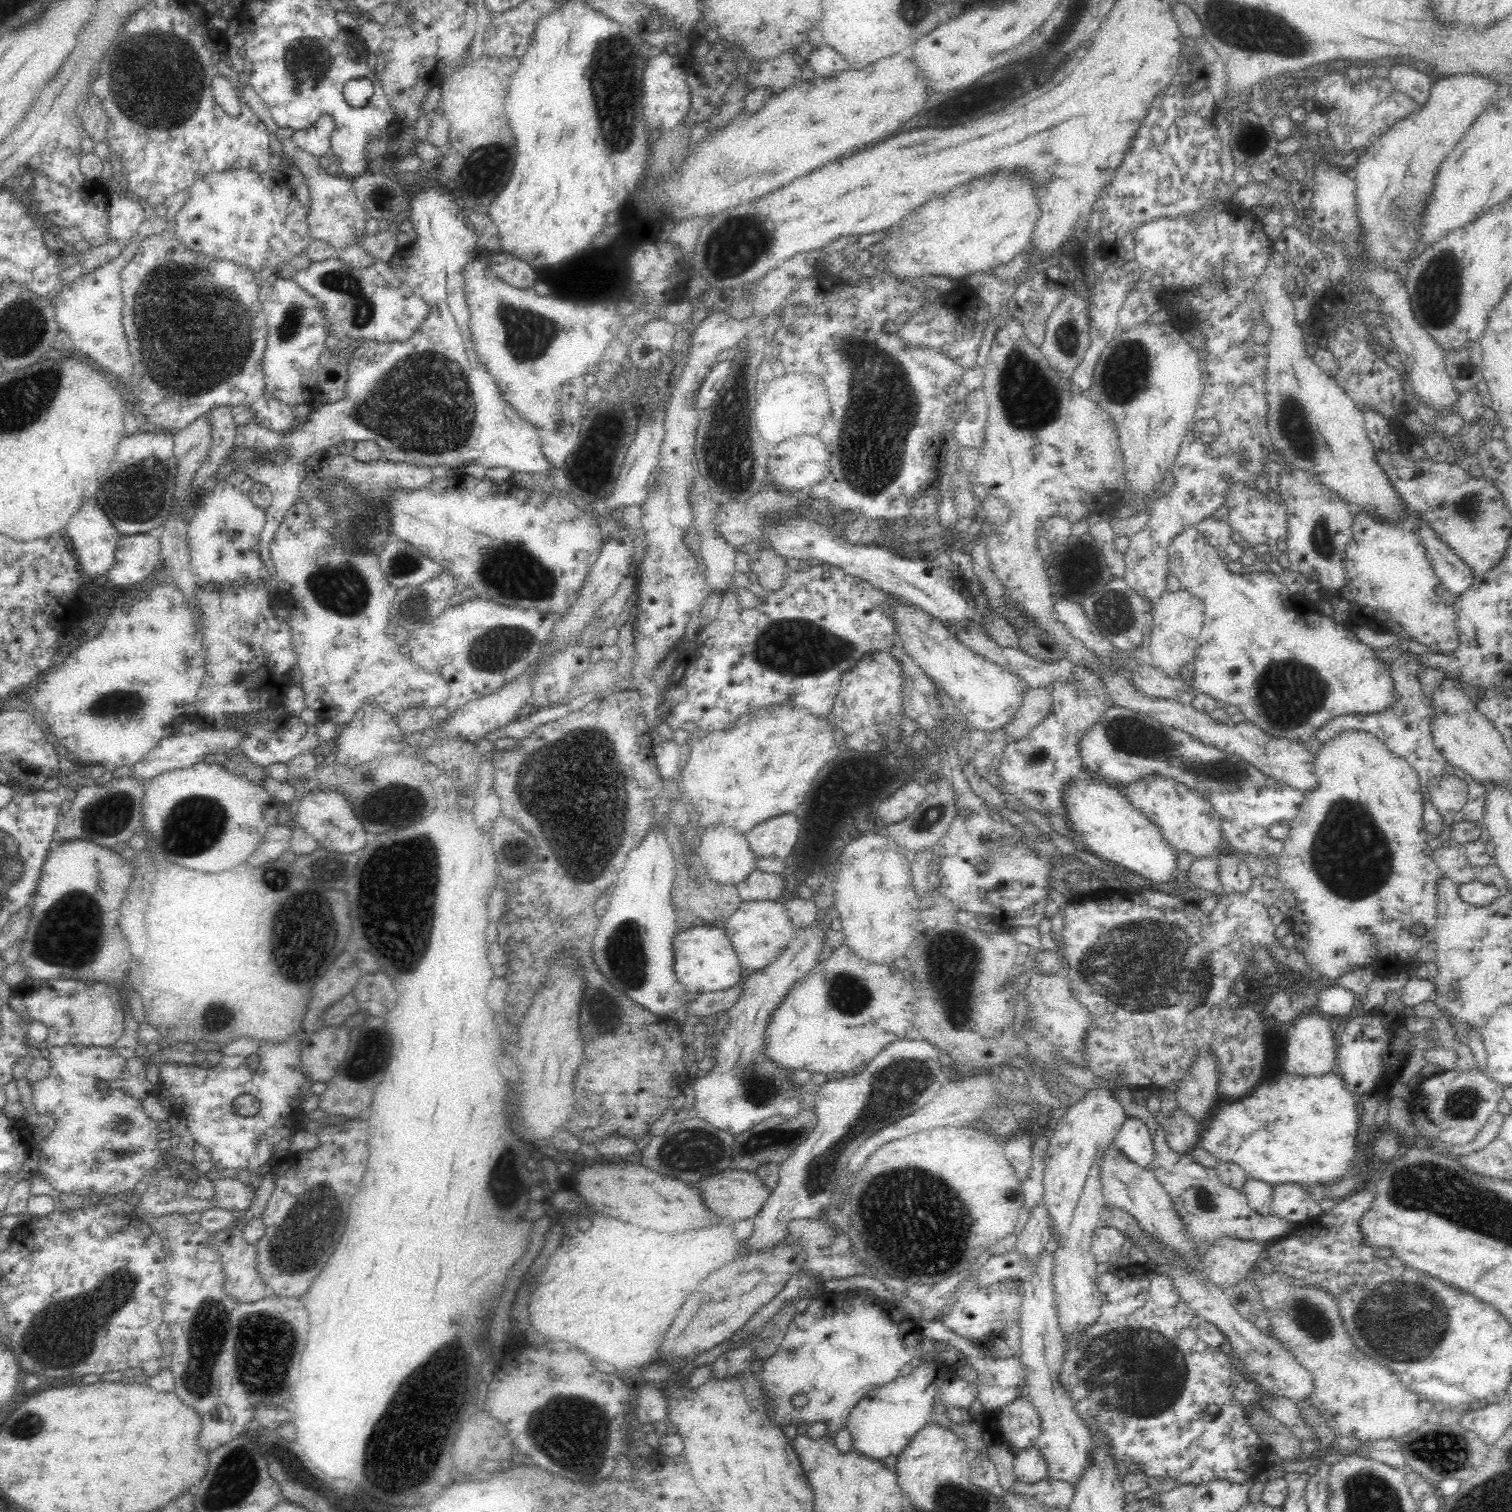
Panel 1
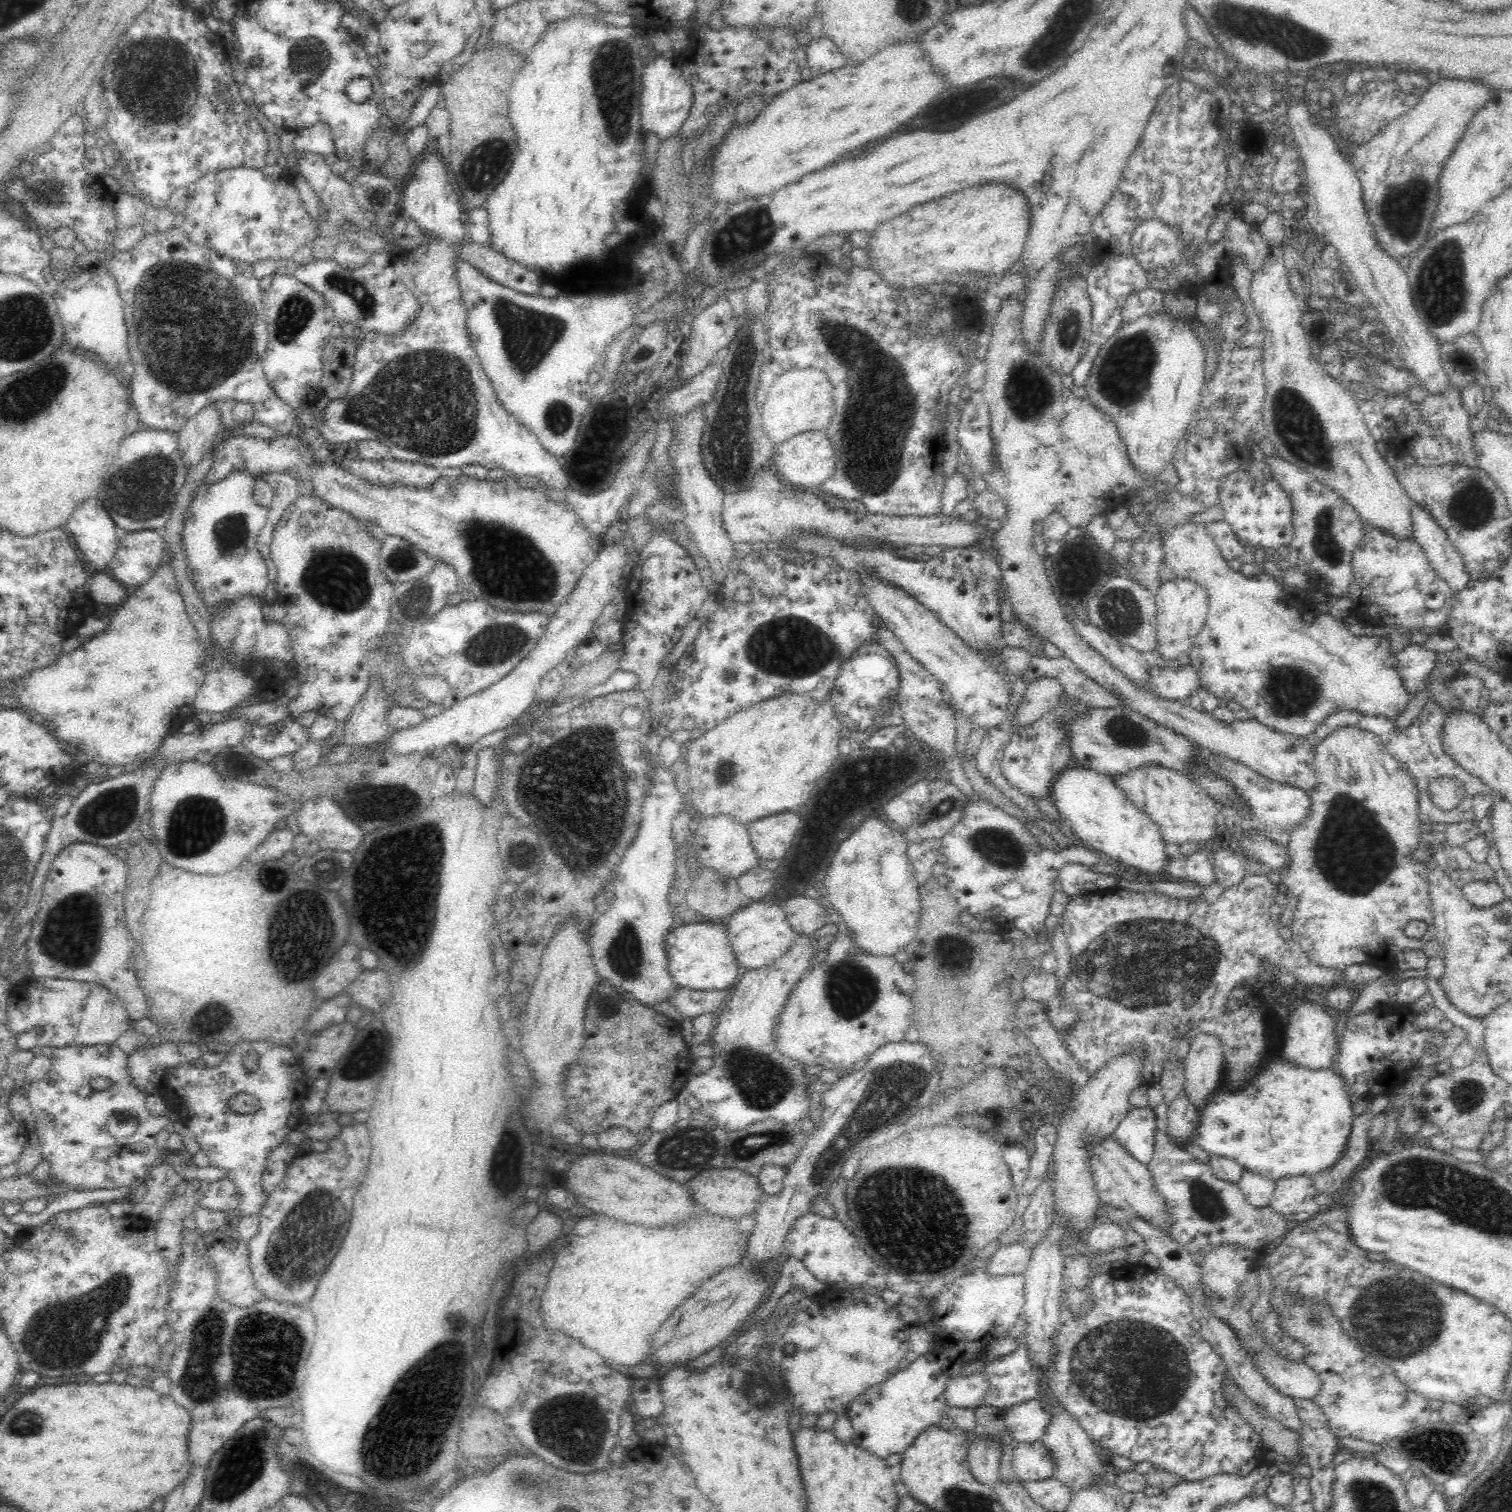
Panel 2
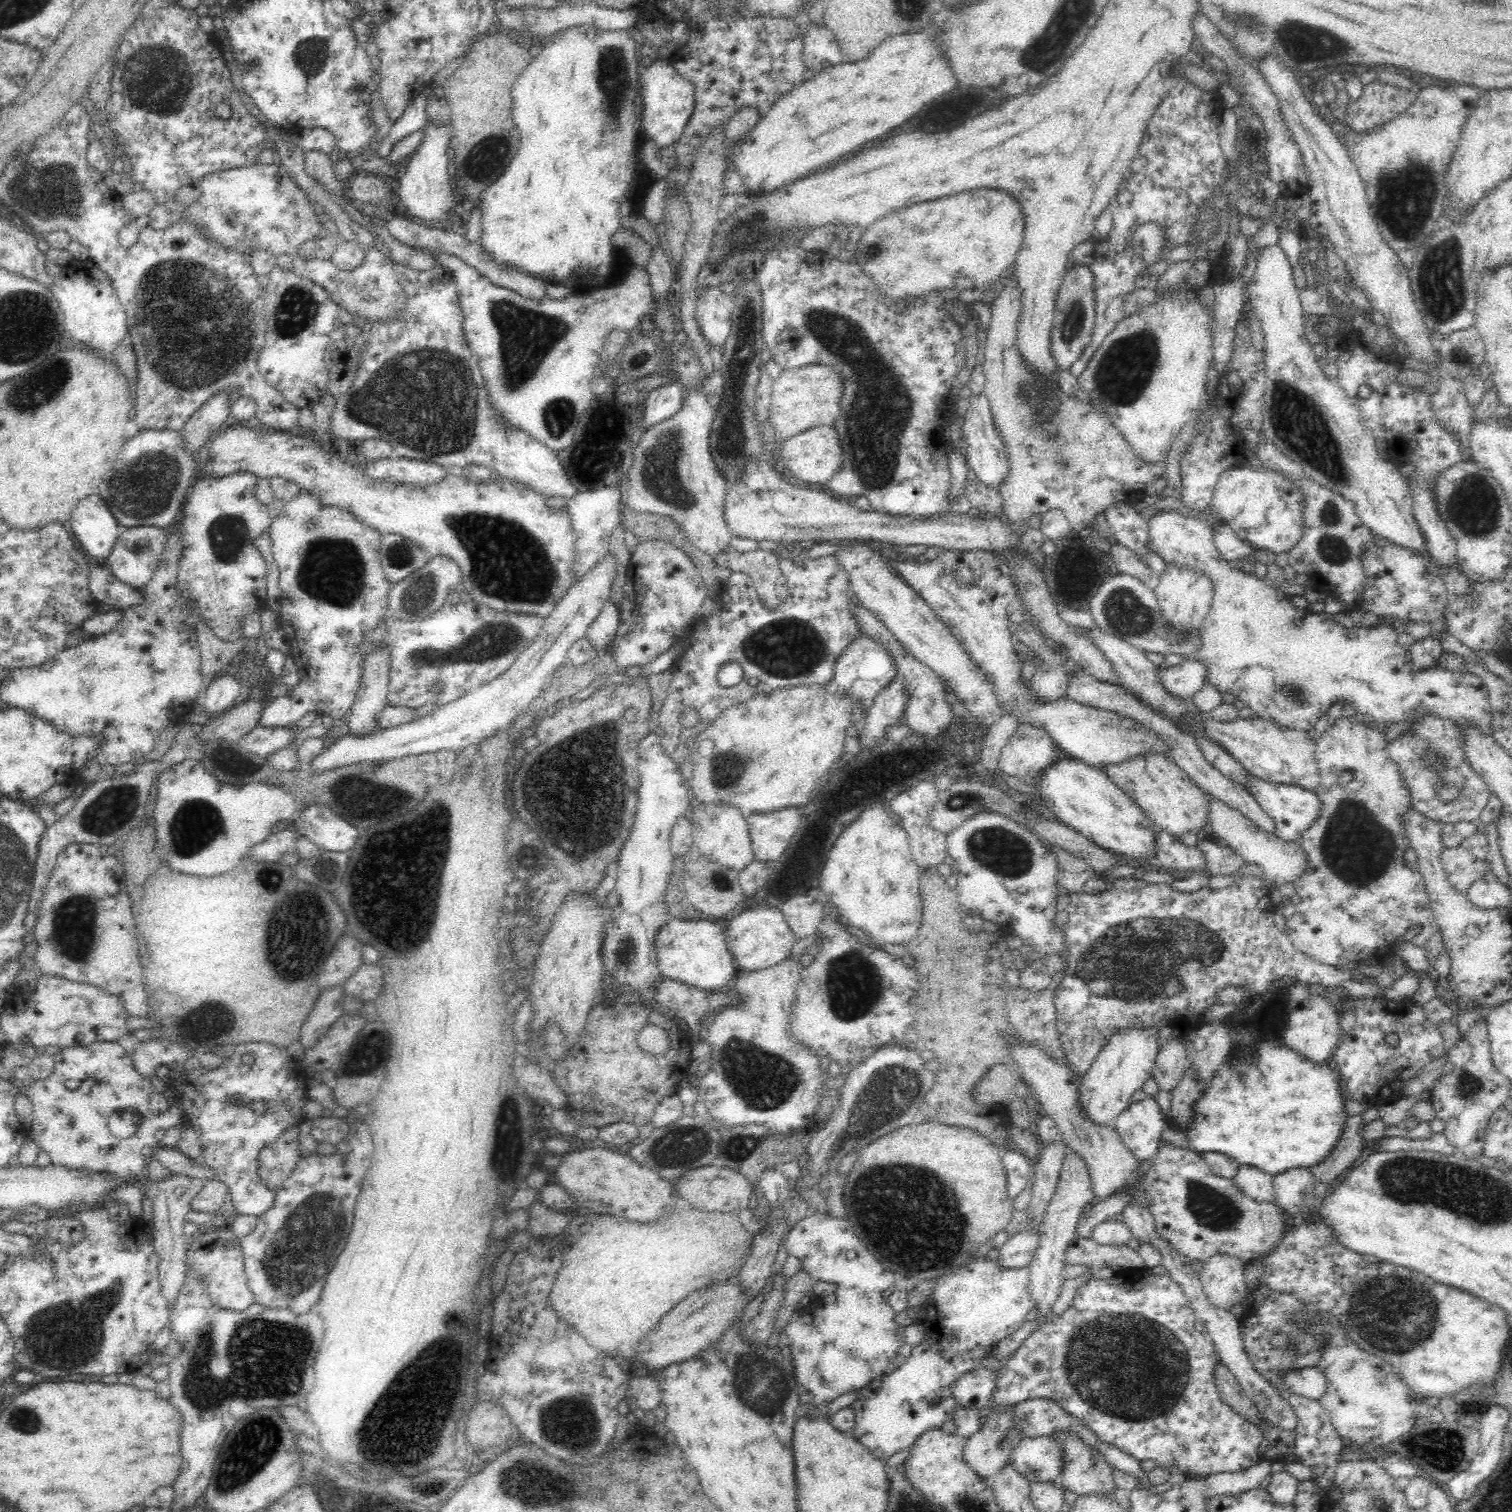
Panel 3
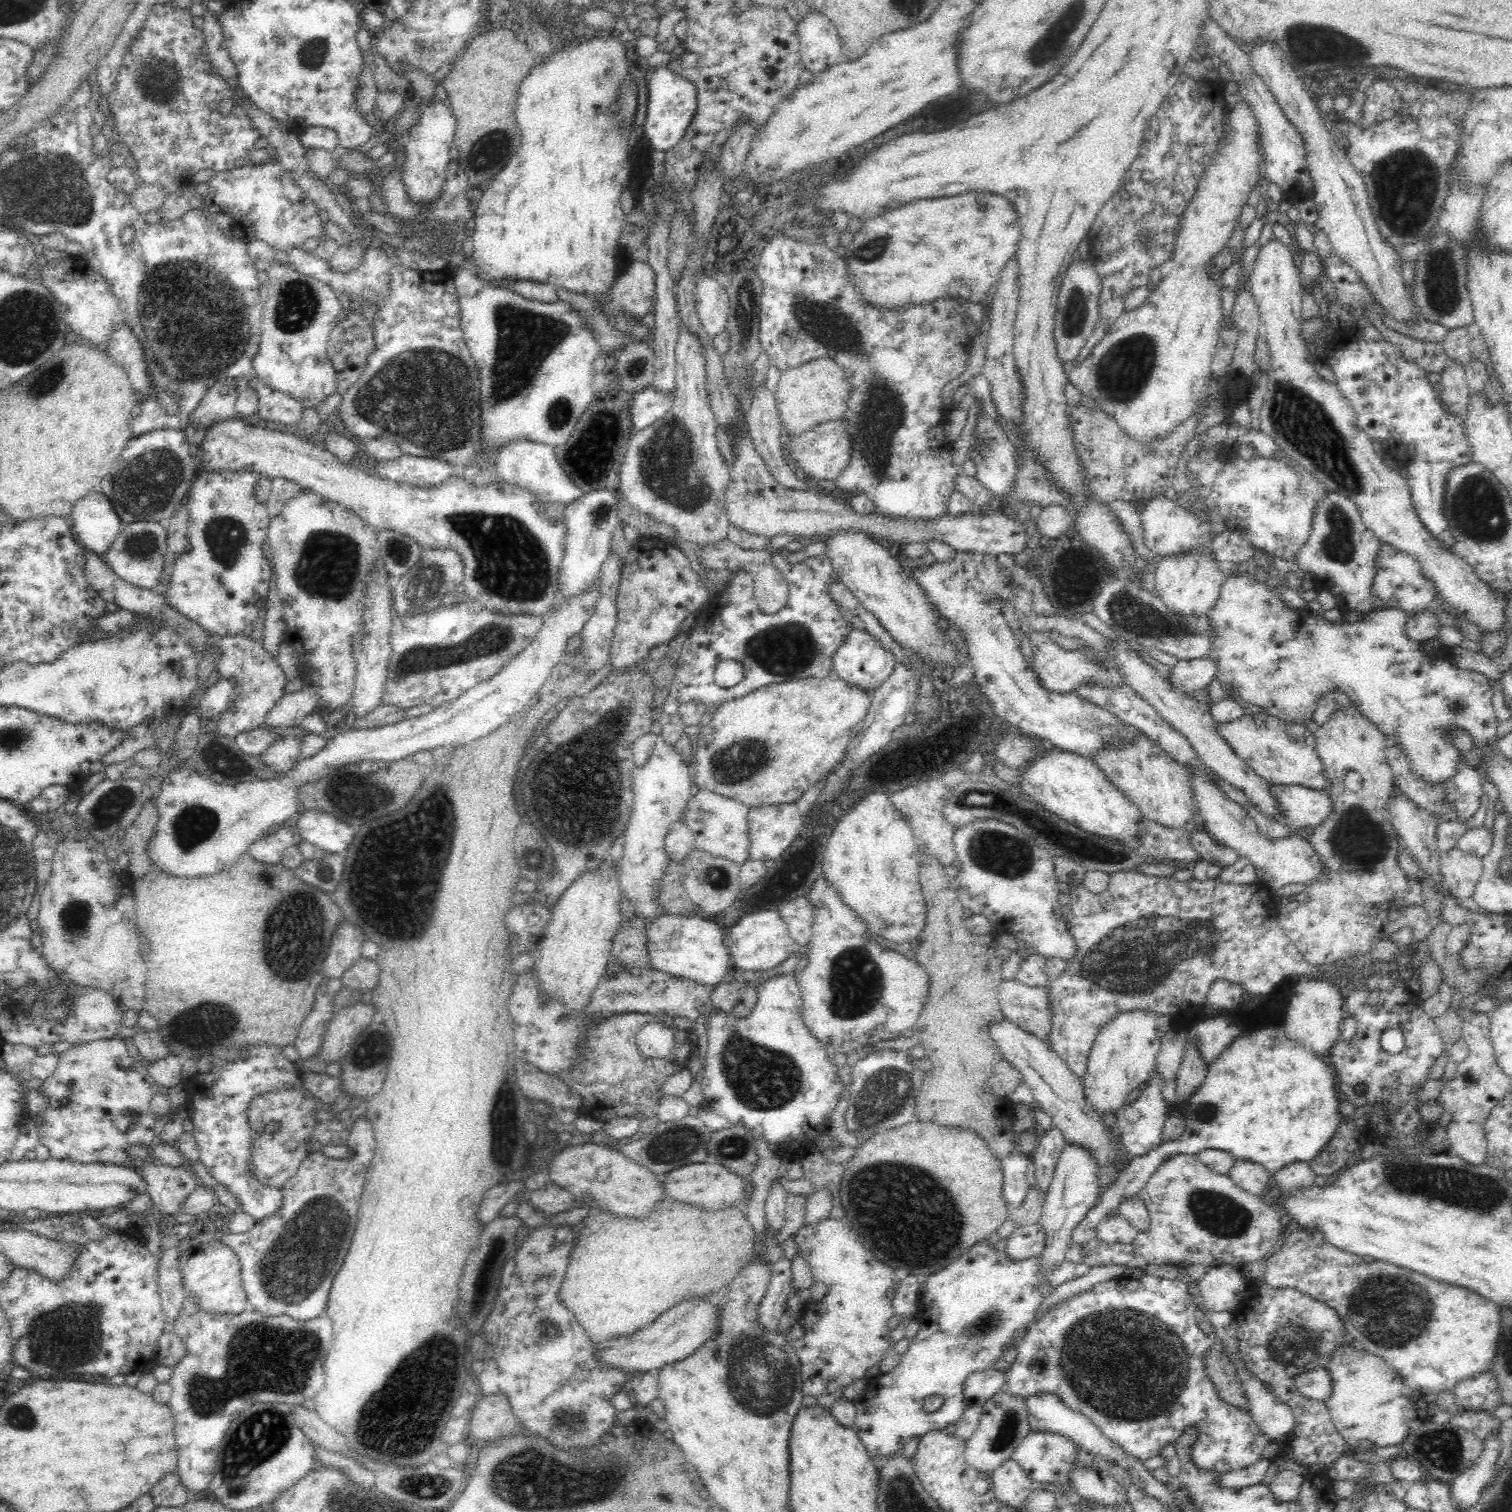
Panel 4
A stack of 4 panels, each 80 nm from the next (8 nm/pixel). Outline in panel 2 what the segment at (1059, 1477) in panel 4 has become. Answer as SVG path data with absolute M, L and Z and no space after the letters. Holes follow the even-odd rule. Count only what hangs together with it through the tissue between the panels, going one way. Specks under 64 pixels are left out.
M1040 1441L1011 1444L1006 1463L1017 1480L1041 1481L1054 1474L1052 1457Z

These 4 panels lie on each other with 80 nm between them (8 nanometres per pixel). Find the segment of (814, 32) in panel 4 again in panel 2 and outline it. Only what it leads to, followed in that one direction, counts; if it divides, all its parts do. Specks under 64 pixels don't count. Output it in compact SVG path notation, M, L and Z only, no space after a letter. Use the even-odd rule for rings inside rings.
M830 38L812 39L805 48L805 53L808 67L817 75L844 66L844 56Z

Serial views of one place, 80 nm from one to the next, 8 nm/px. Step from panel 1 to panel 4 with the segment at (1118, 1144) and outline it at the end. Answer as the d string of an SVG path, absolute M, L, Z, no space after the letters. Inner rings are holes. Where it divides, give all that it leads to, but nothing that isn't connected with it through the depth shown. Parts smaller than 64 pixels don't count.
M1155 1072L1142 1095L1129 1104L1138 1112L1138 1120L1128 1122L1121 1116L1116 1120L1114 1133L1120 1137L1123 1150L1132 1158L1158 1149L1163 1142L1162 1128L1171 1112L1162 1099L1162 1086L1162 1079Z

